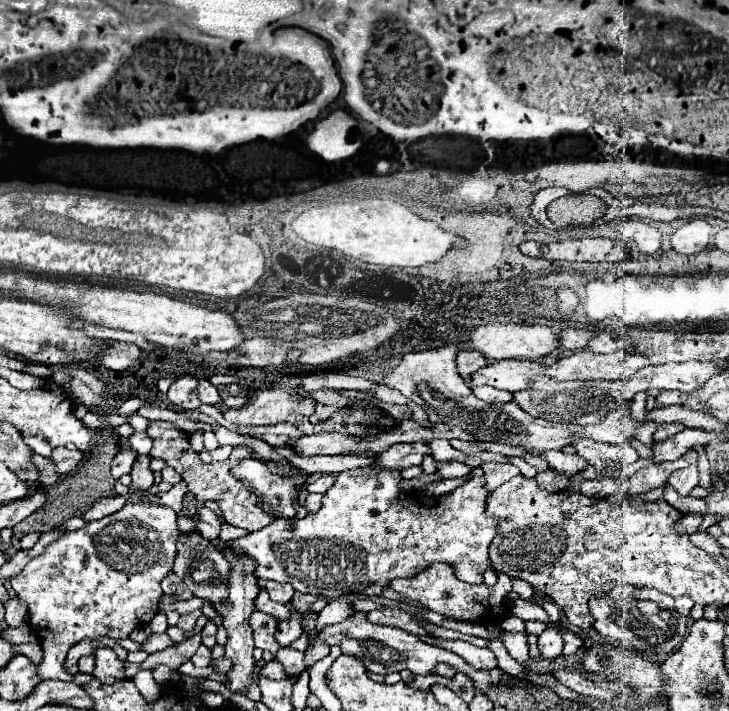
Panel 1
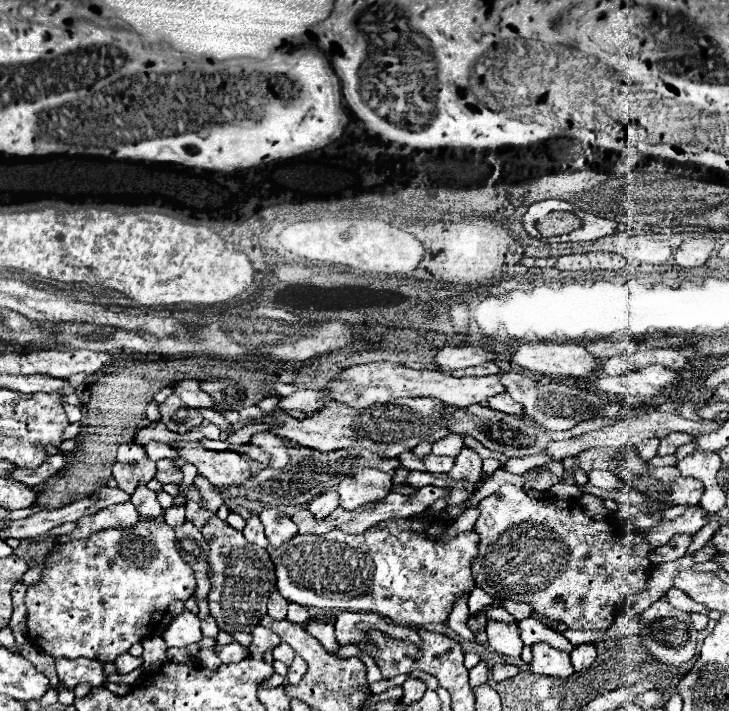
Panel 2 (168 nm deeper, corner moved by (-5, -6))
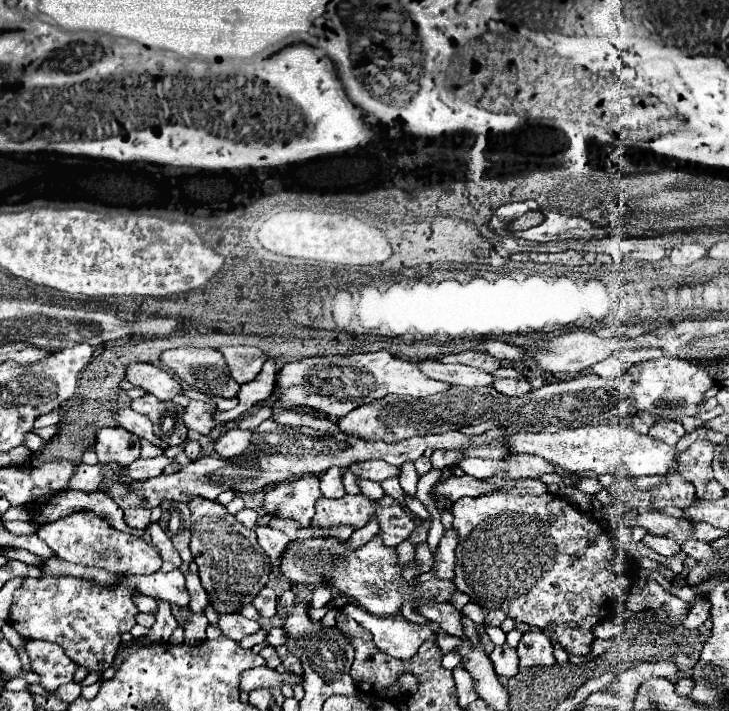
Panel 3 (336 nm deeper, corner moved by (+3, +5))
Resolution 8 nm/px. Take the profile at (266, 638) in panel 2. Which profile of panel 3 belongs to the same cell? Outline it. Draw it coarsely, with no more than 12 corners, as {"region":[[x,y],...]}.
{"region":[[240,613],[220,615],[218,627],[240,641],[260,629],[258,621]]}

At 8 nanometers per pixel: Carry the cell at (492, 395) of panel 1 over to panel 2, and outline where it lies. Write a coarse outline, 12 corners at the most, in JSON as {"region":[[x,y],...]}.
{"region":[[506,392],[488,398],[488,406],[508,414],[522,414],[522,406]]}

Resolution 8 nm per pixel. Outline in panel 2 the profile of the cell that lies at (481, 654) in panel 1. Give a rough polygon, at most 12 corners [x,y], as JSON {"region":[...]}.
{"region":[[494,664],[492,678],[496,682],[512,678],[518,668],[512,664]]}

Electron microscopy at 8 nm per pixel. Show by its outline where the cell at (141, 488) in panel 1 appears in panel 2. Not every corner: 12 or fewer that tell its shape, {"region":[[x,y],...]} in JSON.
{"region":[[146,484],[130,500],[140,516],[156,518],[162,508]]}

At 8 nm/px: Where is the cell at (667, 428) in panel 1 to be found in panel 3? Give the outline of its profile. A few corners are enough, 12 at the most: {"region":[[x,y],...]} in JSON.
{"region":[[658,421],[648,435],[676,445],[684,433],[678,421]]}

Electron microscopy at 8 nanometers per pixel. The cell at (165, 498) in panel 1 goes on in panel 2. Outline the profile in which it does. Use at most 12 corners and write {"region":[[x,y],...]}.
{"region":[[184,506],[164,510],[164,522],[178,528],[186,522]]}

